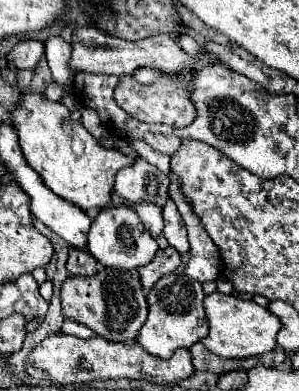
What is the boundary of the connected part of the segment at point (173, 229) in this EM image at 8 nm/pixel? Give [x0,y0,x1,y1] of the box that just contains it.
[164,197,190,255]

